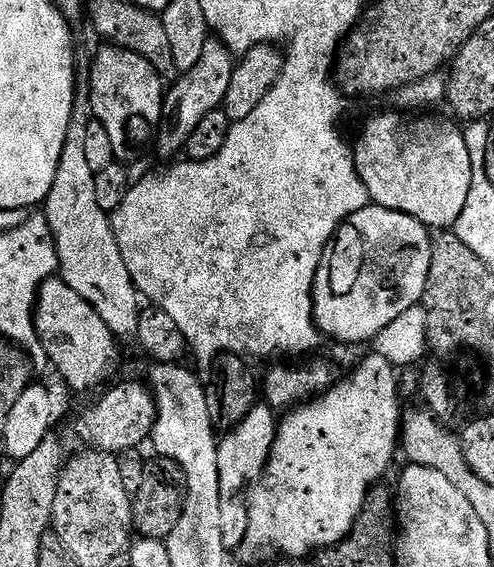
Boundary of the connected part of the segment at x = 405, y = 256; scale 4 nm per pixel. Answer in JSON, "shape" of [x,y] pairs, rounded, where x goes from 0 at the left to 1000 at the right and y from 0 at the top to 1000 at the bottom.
{"shape":[[[747,358],[743,367],[709,377],[680,406],[668,443],[652,455],[632,506],[632,563],[658,594],[674,593],[696,607],[753,603],[769,584],[781,582],[810,554],[848,538],[870,483],[879,416],[854,392],[806,370],[769,367]]]}

